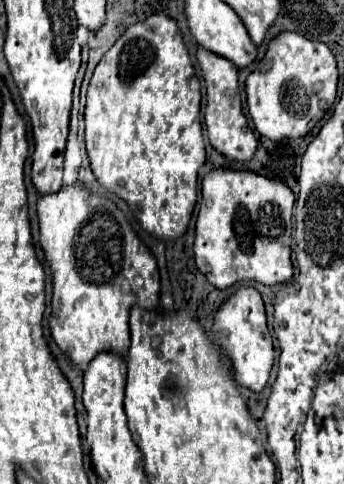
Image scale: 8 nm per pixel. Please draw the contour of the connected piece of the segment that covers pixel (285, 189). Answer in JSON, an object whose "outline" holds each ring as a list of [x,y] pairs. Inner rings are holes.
{"outline":[[[212,168],[202,178],[202,202],[196,218],[194,258],[198,270],[206,274],[206,278],[218,288],[228,288],[242,280],[258,280],[262,284],[276,284],[290,280],[292,278],[292,260],[290,260],[292,206],[294,206],[294,192],[280,178],[268,178],[252,170]]]}

